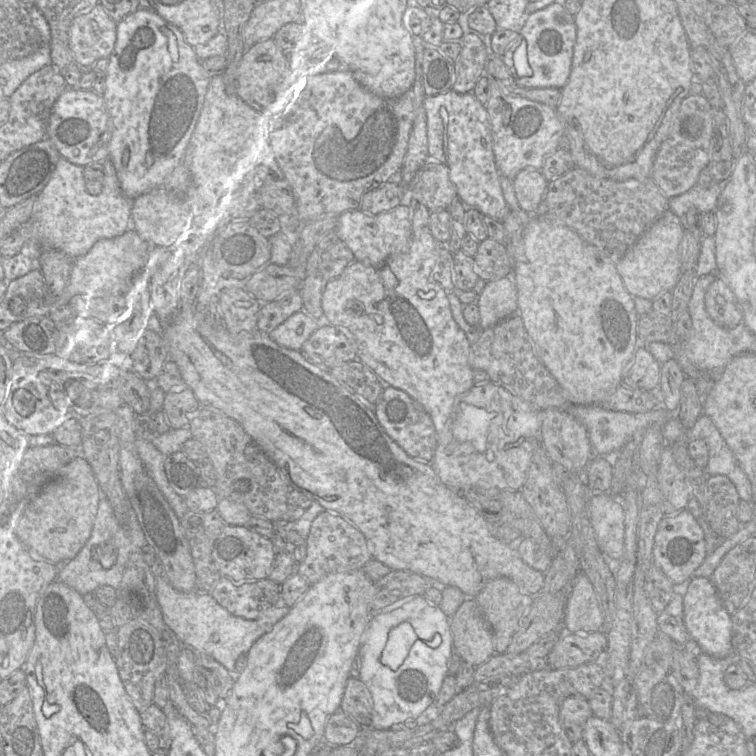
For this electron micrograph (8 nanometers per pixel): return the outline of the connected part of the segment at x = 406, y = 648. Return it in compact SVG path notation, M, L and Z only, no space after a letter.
M408 622L400 623L389 632L380 662L393 671L398 670L417 639L418 636Z

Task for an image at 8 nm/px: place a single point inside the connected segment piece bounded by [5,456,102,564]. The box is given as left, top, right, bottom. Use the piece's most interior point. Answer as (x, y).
(55, 524)

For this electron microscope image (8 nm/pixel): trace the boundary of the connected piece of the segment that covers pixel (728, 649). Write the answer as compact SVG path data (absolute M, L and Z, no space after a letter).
M696 577L690 580L683 598L684 622L693 640L700 646L702 653L718 659L734 654L732 644L732 616L725 609L715 587L709 578Z

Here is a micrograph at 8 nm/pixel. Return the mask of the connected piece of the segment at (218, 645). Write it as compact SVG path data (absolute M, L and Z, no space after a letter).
M165 576L156 578L155 593L164 622L183 646L215 659L228 670L234 682L240 674L235 668L238 657L247 654L252 645L268 633L290 610L287 606L273 606L265 610L258 618L247 620L230 614L211 594L178 591Z

